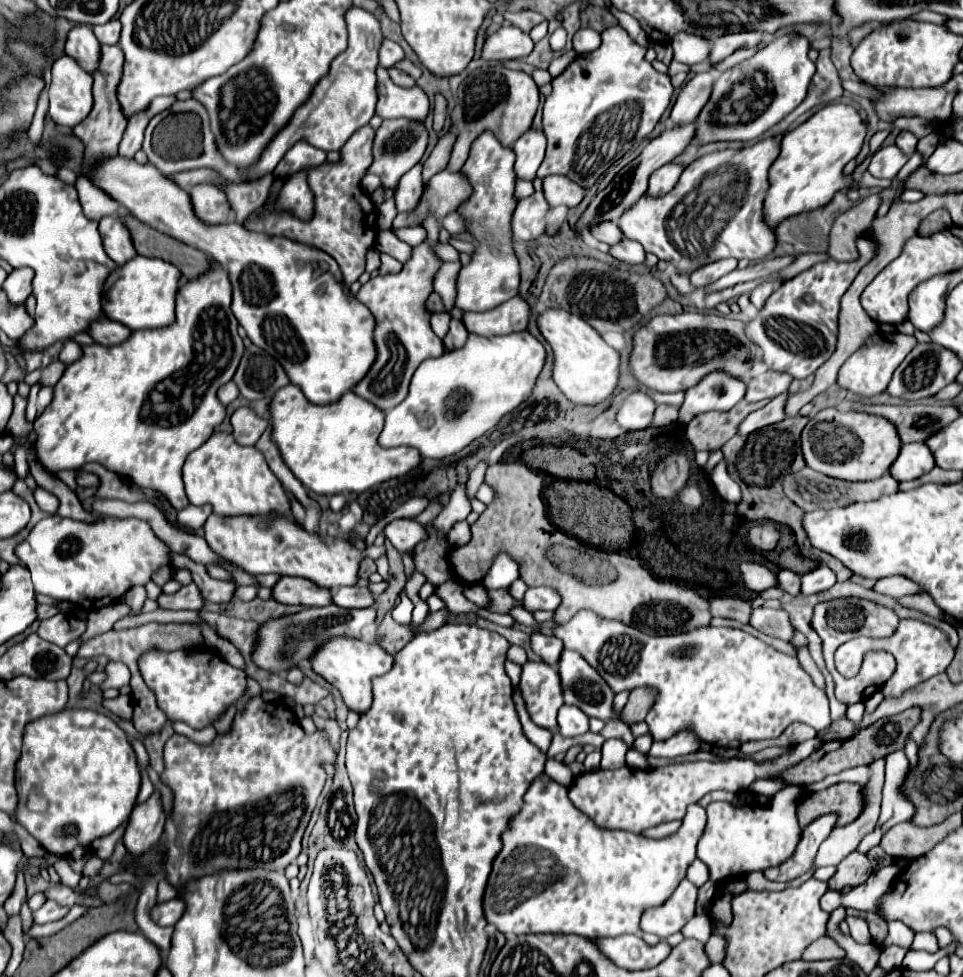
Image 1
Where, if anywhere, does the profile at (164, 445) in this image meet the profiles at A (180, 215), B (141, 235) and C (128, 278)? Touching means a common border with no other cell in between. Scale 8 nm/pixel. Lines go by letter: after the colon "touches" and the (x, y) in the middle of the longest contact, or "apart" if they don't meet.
A: touches (231, 290)
B: touches (202, 272)
C: touches (166, 324)

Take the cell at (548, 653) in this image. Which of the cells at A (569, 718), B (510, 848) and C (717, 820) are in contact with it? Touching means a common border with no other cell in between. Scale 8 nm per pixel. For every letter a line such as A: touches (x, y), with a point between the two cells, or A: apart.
A: apart
B: apart
C: apart

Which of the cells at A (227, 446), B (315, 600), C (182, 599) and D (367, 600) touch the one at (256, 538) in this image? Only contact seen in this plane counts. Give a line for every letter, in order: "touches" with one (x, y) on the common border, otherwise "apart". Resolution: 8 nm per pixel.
A: touches (239, 515)
B: touches (309, 580)
C: apart
D: touches (343, 586)

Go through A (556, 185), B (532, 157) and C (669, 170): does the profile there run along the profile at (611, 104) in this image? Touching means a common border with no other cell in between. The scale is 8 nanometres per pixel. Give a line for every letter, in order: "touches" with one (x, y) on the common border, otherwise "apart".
A: touches (568, 177)
B: touches (544, 150)
C: apart

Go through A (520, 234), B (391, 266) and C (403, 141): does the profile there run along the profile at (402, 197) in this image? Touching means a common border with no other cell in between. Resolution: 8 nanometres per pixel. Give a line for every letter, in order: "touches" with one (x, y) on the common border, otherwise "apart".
A: apart
B: apart
C: touches (405, 173)

